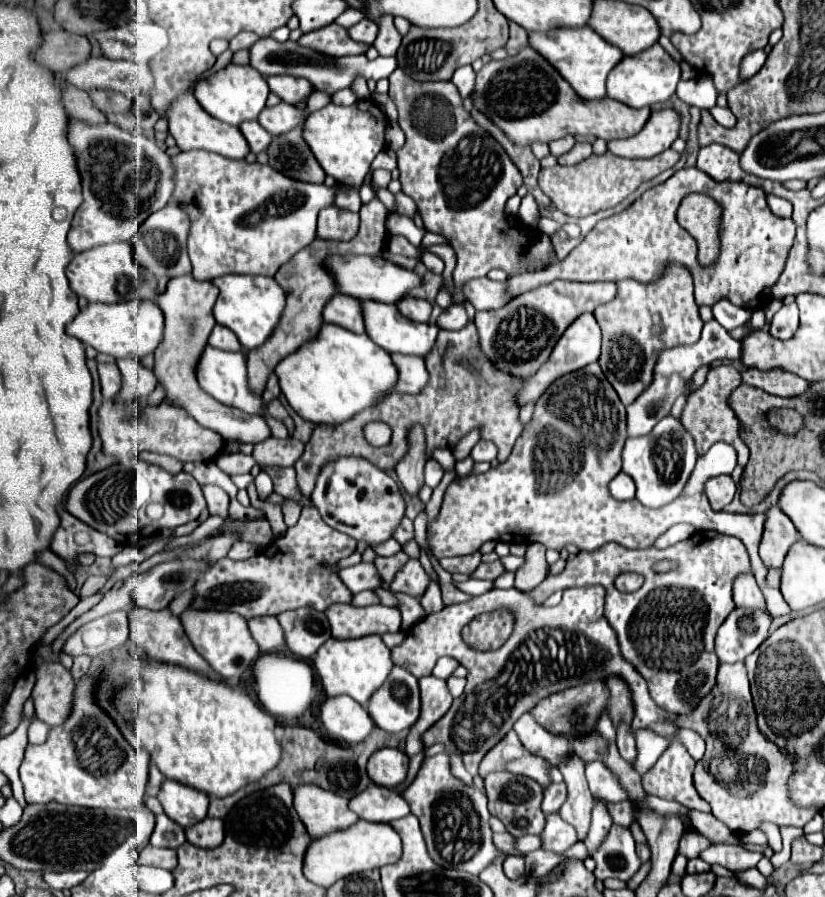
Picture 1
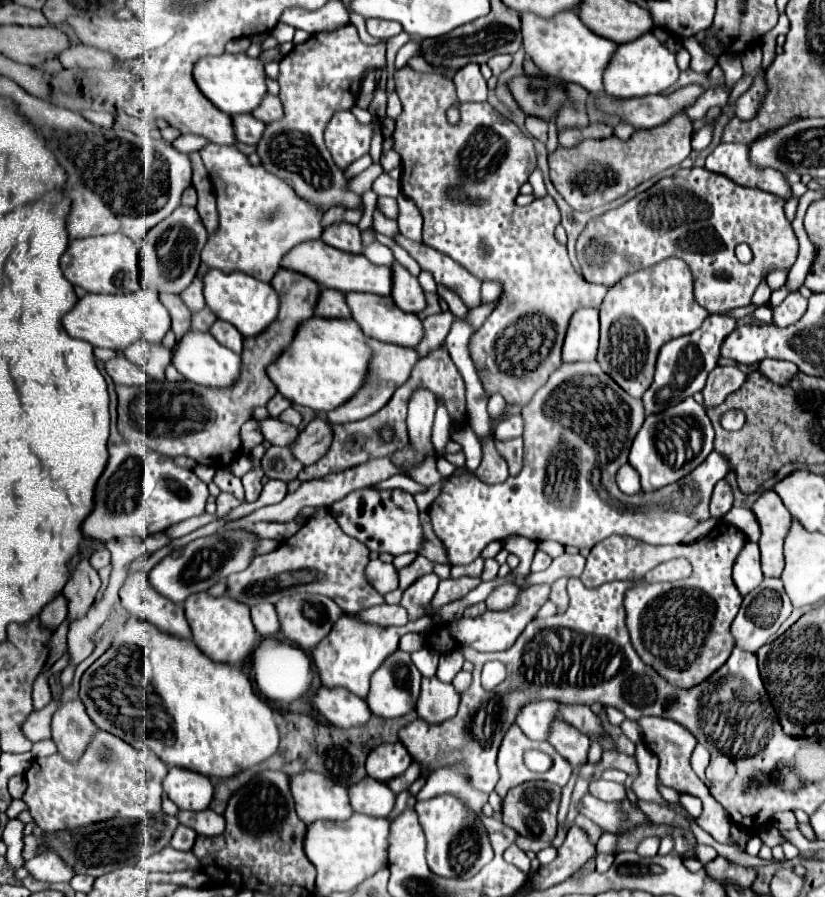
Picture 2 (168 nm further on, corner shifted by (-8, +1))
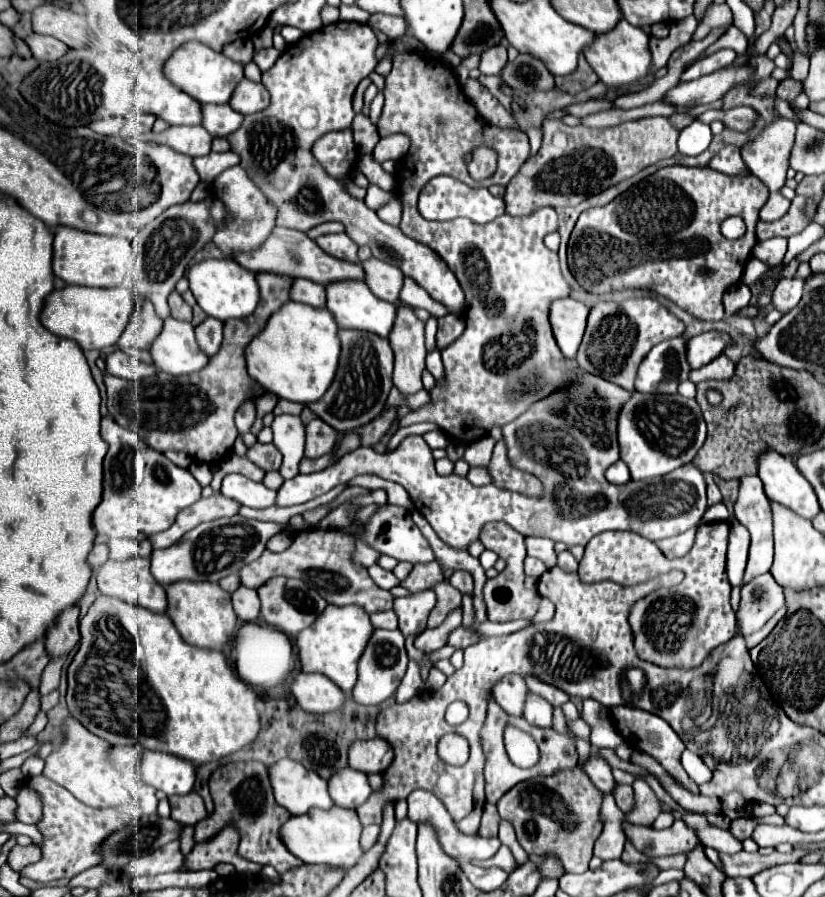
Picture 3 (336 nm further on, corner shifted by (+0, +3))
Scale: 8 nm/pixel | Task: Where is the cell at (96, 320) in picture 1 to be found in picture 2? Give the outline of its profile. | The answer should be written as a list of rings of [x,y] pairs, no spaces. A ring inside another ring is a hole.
[[[140,289],[136,293],[122,293],[122,295],[86,293],[62,317],[62,325],[70,337],[88,341],[94,347],[124,351],[132,341],[138,341],[140,337],[152,343],[162,341],[162,337],[170,329],[170,313],[160,303],[158,293],[152,289]]]

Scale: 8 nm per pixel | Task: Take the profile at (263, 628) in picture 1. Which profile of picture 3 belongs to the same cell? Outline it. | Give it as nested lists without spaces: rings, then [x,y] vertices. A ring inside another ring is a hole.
[[[238,587],[232,593],[232,605],[242,623],[258,623],[260,621],[260,597],[254,589]]]

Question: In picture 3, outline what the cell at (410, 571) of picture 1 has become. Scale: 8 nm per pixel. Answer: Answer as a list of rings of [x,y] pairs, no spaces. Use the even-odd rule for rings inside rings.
[[[432,589],[394,599],[394,613],[400,619],[400,631],[404,635],[422,633],[426,629],[426,619],[434,603],[436,603],[436,595]]]

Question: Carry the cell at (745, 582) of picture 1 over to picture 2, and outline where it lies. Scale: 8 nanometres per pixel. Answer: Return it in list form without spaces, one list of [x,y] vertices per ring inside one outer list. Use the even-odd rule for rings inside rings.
[[[746,541],[742,547],[736,563],[734,563],[734,583],[740,591],[740,595],[748,595],[756,585],[762,581],[762,571],[760,571],[760,551],[758,543]]]

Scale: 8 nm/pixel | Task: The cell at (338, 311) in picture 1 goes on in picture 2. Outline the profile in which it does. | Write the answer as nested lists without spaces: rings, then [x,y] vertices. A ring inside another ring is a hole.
[[[320,289],[318,305],[316,305],[316,317],[350,317],[350,309],[344,301],[344,295],[336,289]]]

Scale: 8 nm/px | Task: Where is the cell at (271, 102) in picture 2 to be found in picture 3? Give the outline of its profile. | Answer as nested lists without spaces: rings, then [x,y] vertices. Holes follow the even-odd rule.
[[[244,79],[238,83],[236,93],[230,99],[230,105],[234,107],[234,111],[242,115],[252,115],[252,113],[264,111],[270,105],[270,95],[262,83]]]

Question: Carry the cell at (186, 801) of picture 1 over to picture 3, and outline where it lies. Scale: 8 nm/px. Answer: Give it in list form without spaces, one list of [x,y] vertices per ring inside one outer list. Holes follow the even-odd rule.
[[[144,751],[142,759],[144,781],[168,797],[188,795],[194,789],[196,767],[186,759],[164,755],[158,751]]]

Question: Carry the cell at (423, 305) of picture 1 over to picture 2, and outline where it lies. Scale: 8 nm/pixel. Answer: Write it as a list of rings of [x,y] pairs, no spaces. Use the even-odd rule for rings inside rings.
[[[398,261],[392,263],[392,299],[394,303],[408,311],[408,313],[418,313],[426,307],[426,299],[424,299],[424,291],[418,283],[416,277],[412,277],[408,273],[406,267],[402,267]]]

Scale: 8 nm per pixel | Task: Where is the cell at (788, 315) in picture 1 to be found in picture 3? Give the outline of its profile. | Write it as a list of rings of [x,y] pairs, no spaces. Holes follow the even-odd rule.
[[[800,277],[780,279],[772,293],[774,309],[780,313],[788,313],[790,309],[794,309],[802,297],[802,289],[804,289],[804,281]]]

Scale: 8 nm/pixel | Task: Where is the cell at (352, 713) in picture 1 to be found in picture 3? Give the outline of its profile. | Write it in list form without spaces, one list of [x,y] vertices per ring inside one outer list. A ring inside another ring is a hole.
[[[298,673],[290,685],[294,699],[308,713],[332,713],[344,707],[346,695],[320,673]]]

